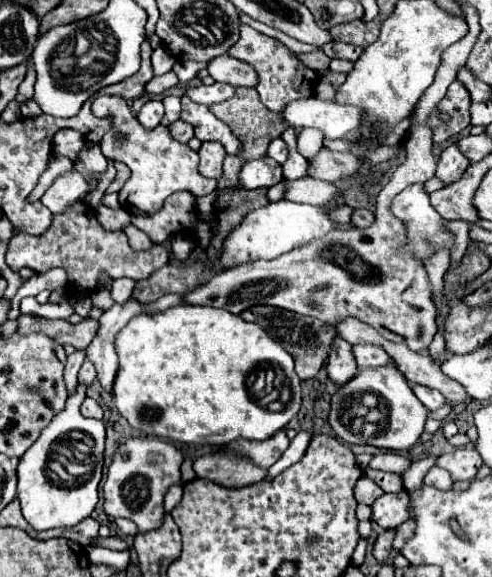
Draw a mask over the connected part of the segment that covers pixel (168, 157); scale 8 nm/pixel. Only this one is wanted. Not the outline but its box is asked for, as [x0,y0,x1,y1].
[92,95,216,215]

